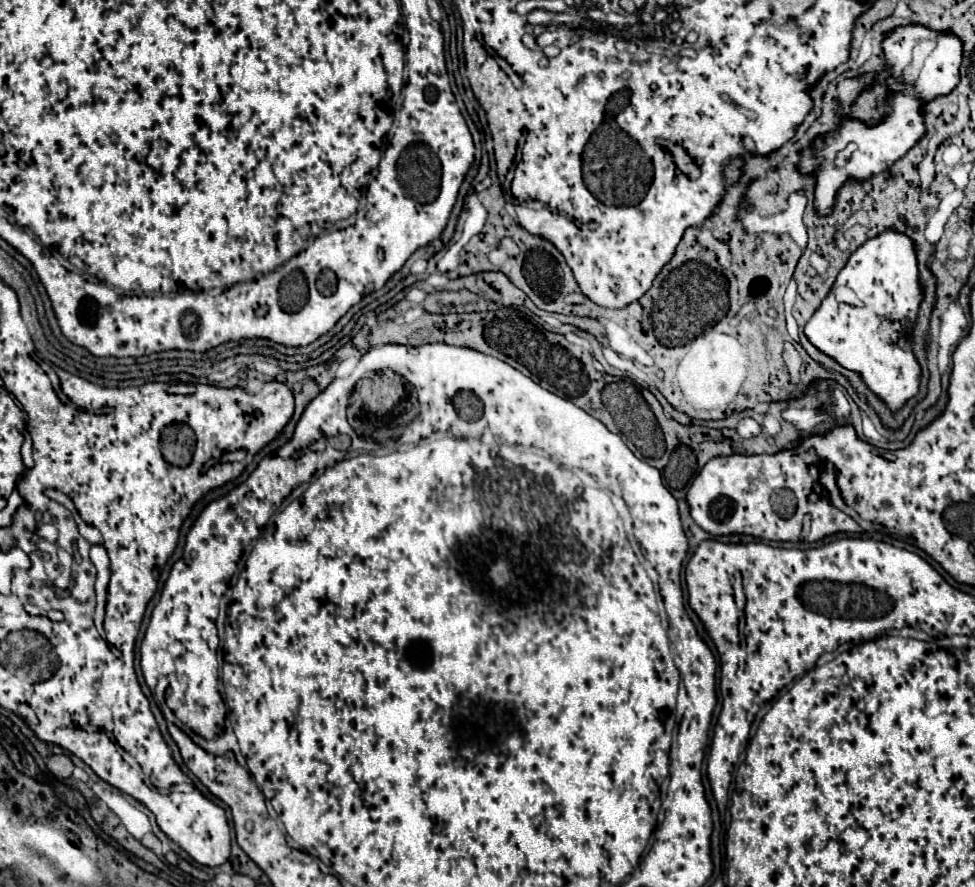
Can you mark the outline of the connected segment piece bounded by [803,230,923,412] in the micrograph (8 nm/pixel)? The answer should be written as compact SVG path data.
M881 232L849 256L835 284L853 288L863 306L839 304L835 296L827 296L805 324L805 336L837 364L857 372L865 386L877 394L891 412L901 410L909 398L917 396L921 384L921 366L913 350L899 344L899 340L909 338L911 324L915 324L923 302L915 242L903 232Z

